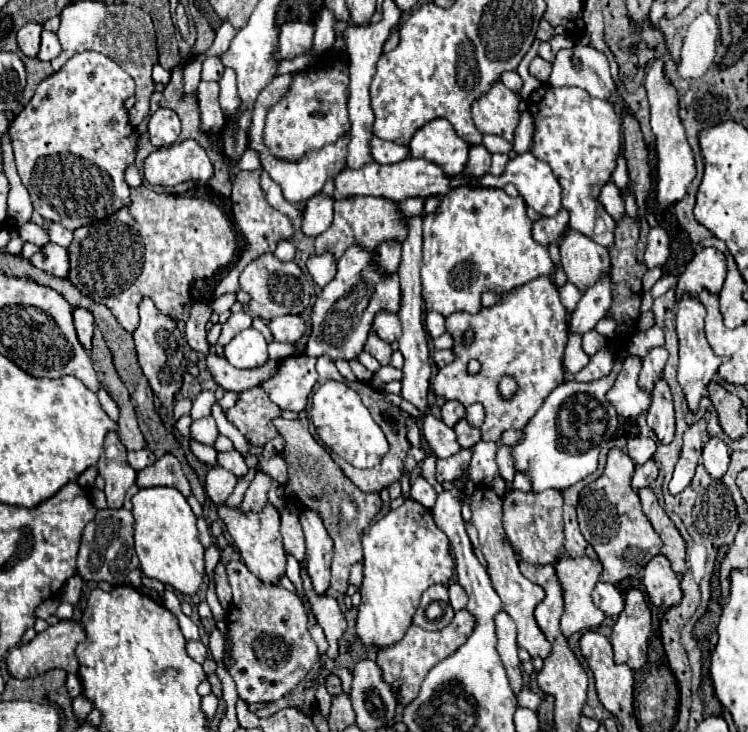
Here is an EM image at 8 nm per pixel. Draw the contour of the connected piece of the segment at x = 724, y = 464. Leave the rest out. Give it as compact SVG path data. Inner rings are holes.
M710 438L702 450L702 466L706 468L706 472L712 478L720 478L728 470L728 462L730 462L730 454L724 440Z

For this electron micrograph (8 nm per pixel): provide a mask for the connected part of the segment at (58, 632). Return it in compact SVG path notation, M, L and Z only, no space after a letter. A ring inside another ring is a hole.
M74 620L58 622L56 626L50 626L48 630L38 634L32 642L12 648L6 656L6 670L10 676L14 676L18 680L34 678L34 676L40 676L54 668L62 668L66 672L78 672L78 658L76 658L74 650L82 640L84 640L84 628L80 622L74 622Z

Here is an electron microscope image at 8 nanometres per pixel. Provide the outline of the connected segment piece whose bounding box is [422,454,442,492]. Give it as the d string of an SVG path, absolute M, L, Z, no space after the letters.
M428 454L428 458L422 462L422 476L434 486L436 492L442 492L442 484L436 482L436 478L434 478L434 470L436 470L436 456Z

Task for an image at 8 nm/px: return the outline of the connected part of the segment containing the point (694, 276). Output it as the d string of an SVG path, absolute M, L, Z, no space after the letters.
M704 248L692 258L684 274L678 278L676 298L680 300L680 296L686 292L692 294L694 288L718 294L724 284L724 276L726 276L726 256L716 248Z

